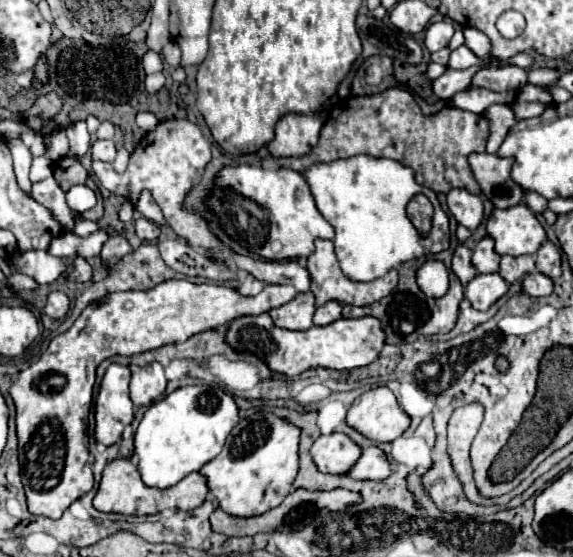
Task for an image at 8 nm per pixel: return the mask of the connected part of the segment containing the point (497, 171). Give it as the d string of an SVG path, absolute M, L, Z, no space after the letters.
M472 153L468 157L468 163L476 181L482 187L482 193L494 203L494 207L506 209L522 201L524 193L520 185L510 179L510 169L514 161L490 153Z

